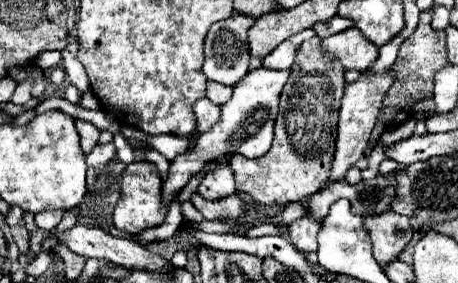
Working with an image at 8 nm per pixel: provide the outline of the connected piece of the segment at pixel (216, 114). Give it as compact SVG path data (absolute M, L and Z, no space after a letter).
M207 97L199 99L193 109L195 109L195 115L197 115L197 131L199 133L205 133L205 131L209 131L209 127L213 127L213 125L219 123L221 107L213 105Z

